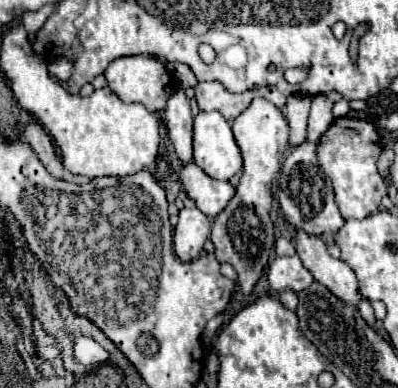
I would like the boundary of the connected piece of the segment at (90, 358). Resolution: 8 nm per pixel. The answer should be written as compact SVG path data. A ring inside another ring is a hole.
M78 336L72 340L72 352L76 362L84 366L98 366L108 360L108 352L90 336Z

